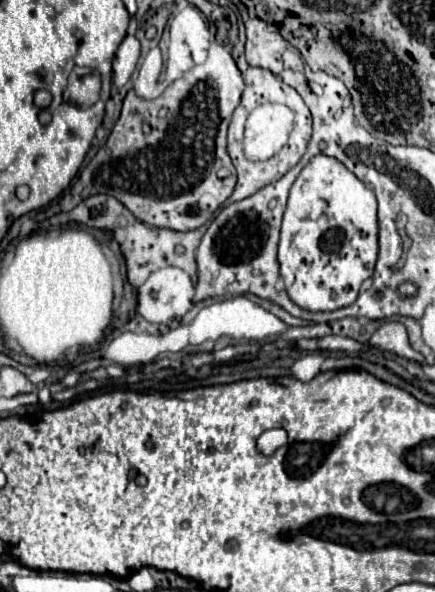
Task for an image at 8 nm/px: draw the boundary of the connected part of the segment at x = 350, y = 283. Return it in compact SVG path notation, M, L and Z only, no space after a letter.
M317 155L291 187L283 215L279 265L285 291L307 311L351 305L377 261L377 199L341 161Z

